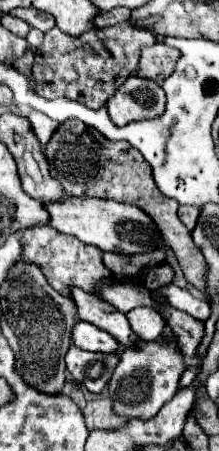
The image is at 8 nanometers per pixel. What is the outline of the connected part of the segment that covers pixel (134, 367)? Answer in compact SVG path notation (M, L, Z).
M174 337L140 341L138 349L124 349L120 365L116 367L112 381L108 383L108 391L114 401L114 413L126 419L152 419L176 395L178 381L184 369L186 365Z

